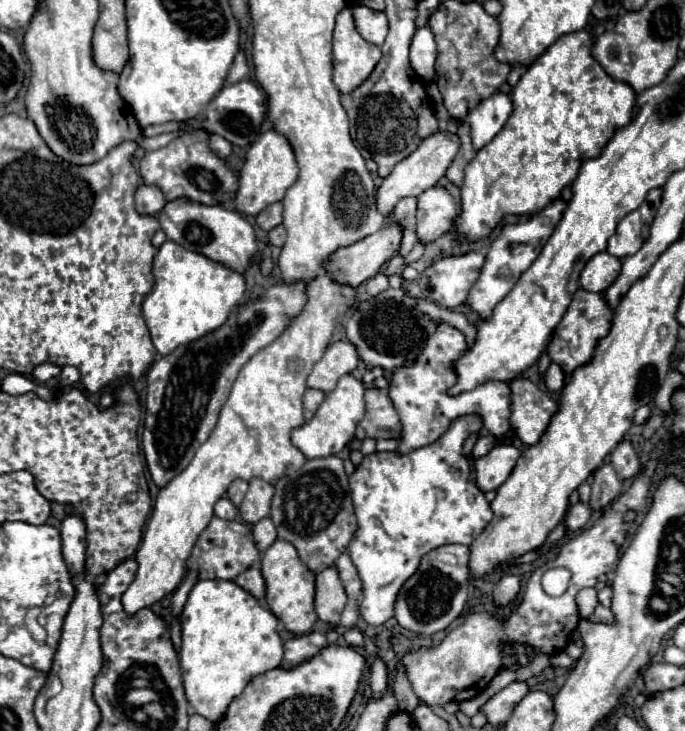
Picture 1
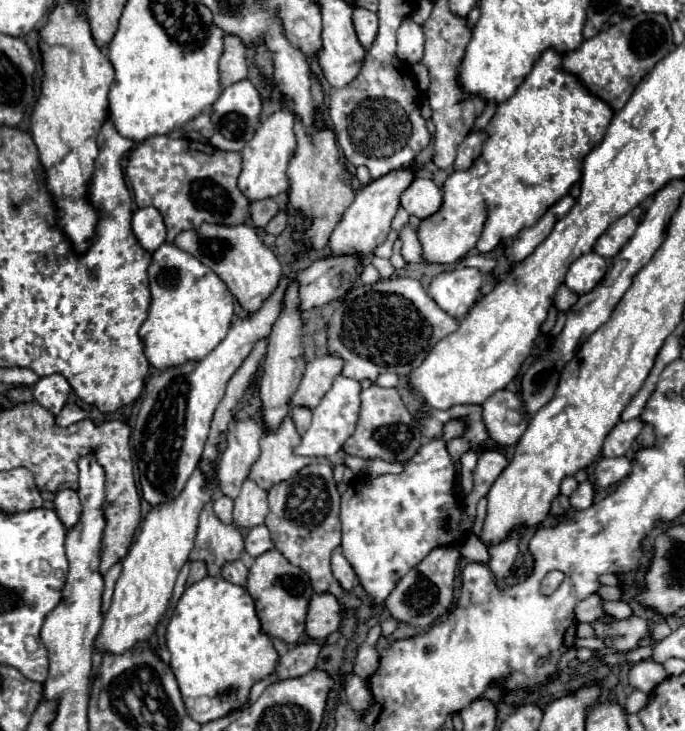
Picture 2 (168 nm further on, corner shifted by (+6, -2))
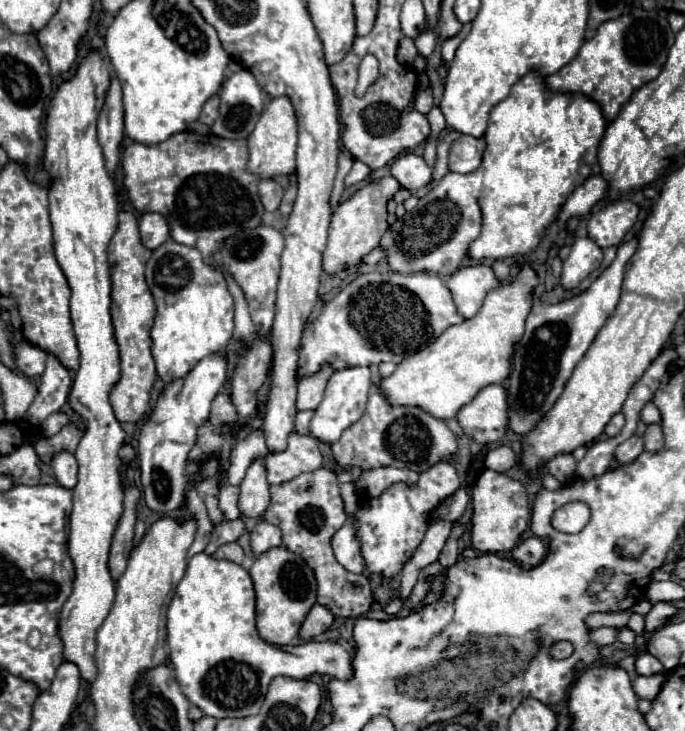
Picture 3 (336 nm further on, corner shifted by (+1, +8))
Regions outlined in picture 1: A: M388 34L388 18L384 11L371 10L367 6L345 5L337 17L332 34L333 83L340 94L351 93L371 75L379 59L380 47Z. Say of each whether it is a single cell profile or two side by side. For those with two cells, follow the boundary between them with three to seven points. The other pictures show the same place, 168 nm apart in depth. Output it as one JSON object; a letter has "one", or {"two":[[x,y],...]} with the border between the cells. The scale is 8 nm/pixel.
{"A":{"two":[[352,7],[352,18],[358,33],[379,47]]}}

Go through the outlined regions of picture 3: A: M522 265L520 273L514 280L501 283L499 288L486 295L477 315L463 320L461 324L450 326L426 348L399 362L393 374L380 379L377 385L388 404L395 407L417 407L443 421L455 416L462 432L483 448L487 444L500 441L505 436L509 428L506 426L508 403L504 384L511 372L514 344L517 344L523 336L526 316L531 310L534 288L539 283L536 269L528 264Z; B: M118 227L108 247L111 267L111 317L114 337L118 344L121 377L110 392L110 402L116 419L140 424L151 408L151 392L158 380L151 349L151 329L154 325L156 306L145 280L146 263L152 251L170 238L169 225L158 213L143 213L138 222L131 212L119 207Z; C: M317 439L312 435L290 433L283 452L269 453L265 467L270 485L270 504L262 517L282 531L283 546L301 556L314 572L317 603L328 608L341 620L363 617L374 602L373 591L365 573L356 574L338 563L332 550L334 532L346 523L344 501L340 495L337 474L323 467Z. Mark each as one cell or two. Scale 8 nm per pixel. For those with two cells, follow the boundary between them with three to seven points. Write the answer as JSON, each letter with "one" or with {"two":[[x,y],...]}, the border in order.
{"A":{"two":[[503,384],[490,383],[486,385],[456,413],[457,416]]},"B":{"two":[[139,222],[138,233],[140,241],[151,251]]},"C":{"two":[[322,467],[300,473],[287,481],[270,485]]}}

